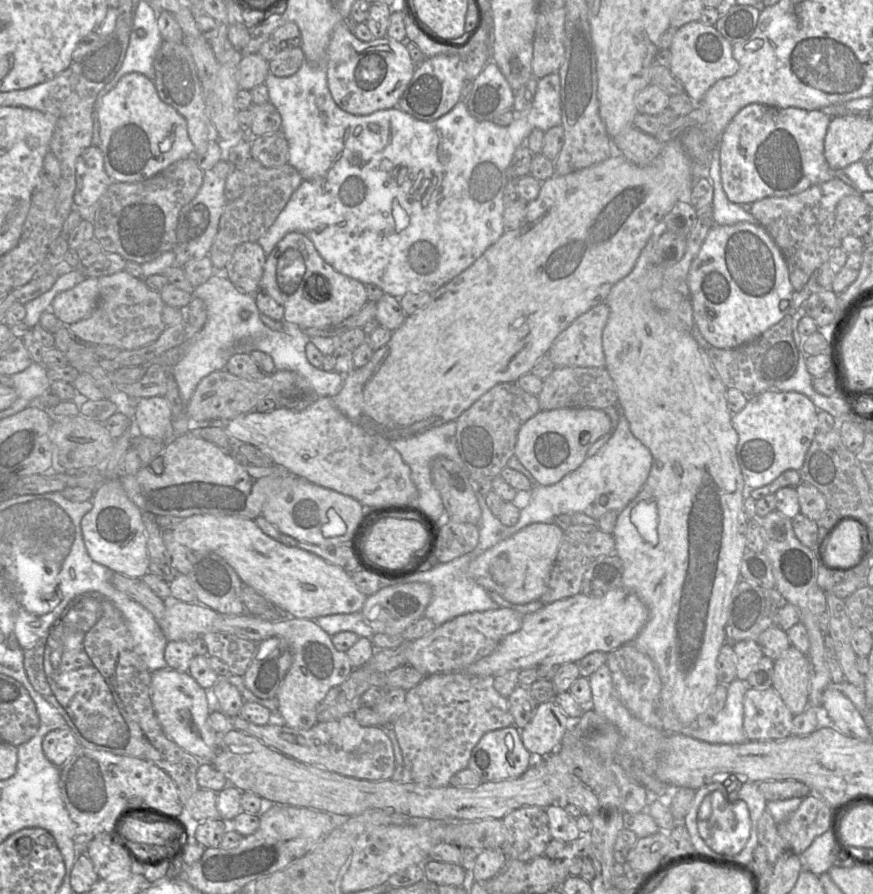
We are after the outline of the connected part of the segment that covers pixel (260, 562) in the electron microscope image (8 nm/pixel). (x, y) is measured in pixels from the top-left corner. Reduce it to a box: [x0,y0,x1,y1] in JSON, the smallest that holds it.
[172,515,367,619]

